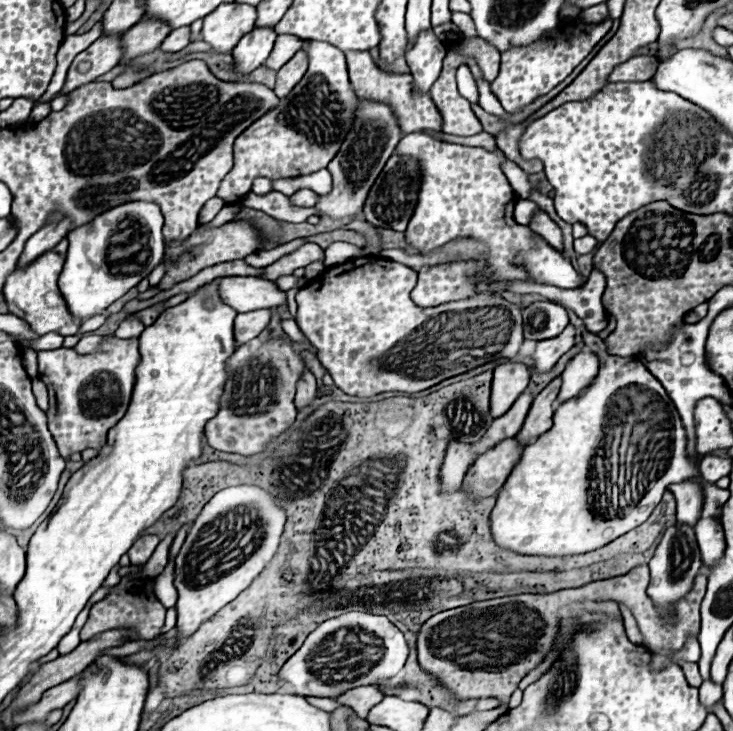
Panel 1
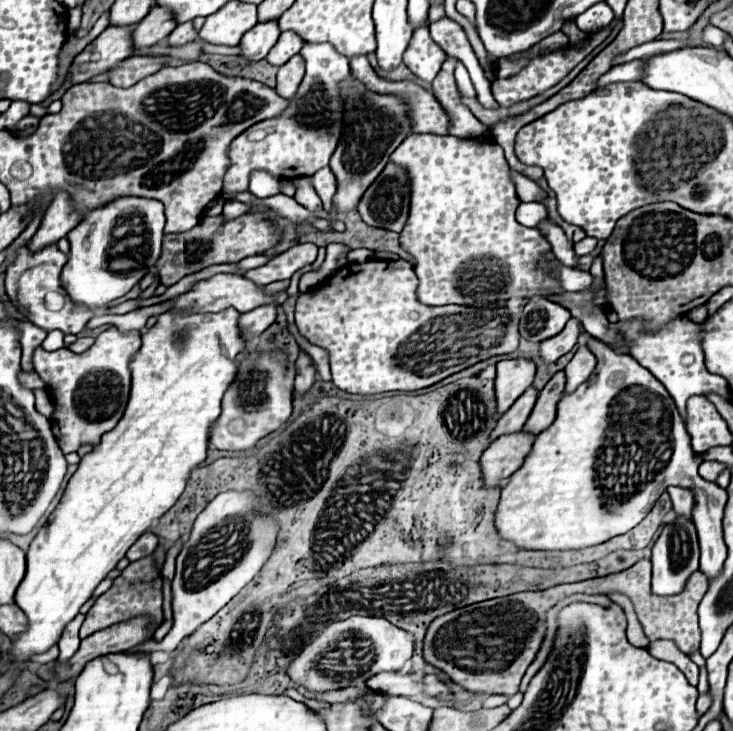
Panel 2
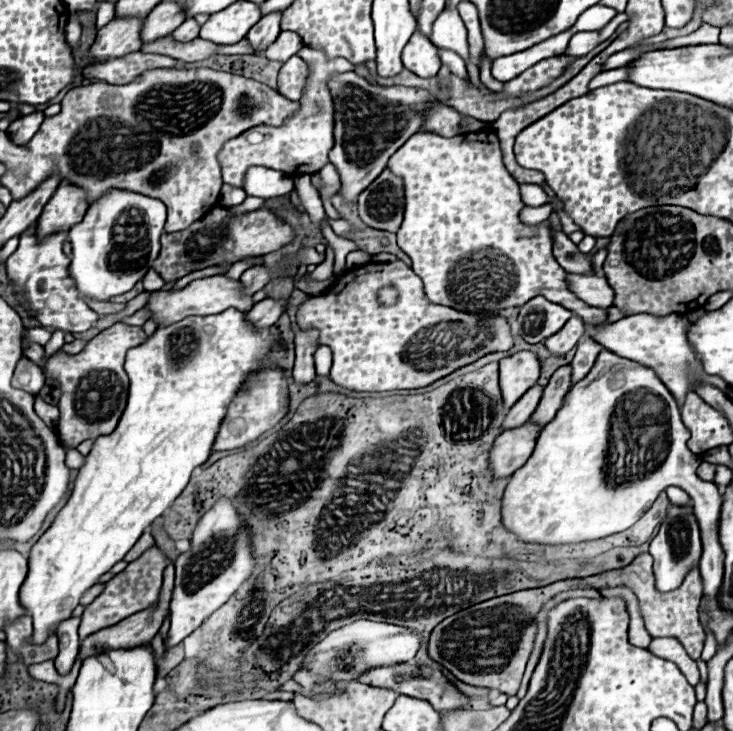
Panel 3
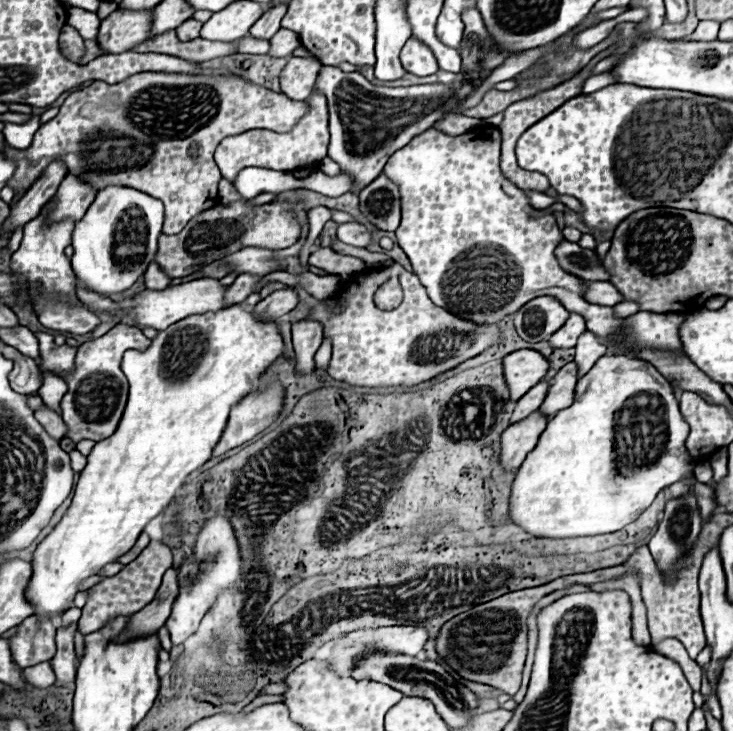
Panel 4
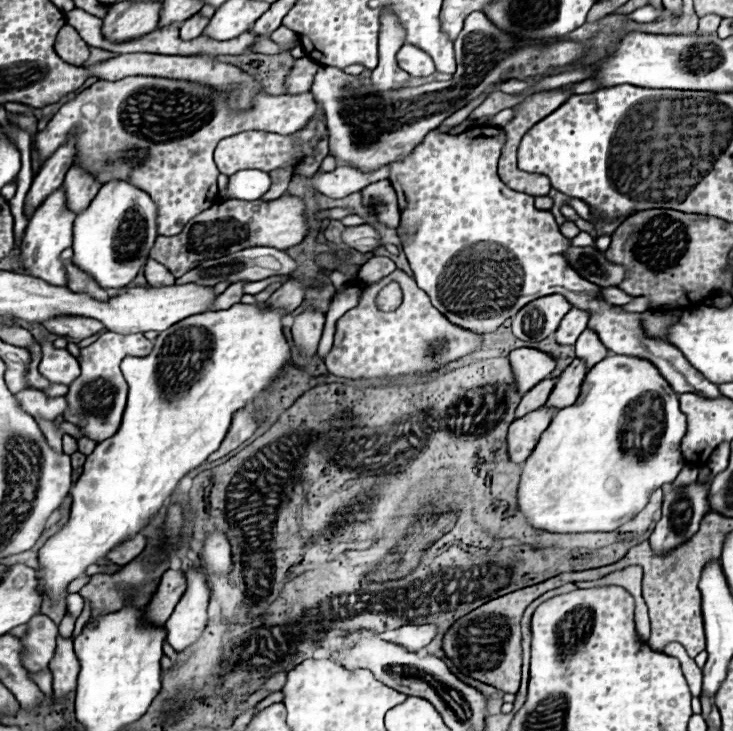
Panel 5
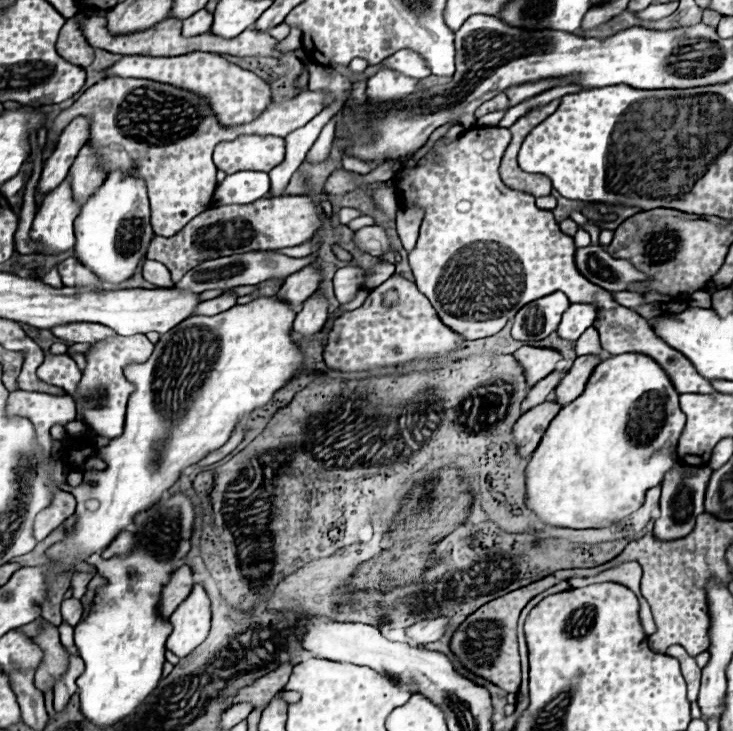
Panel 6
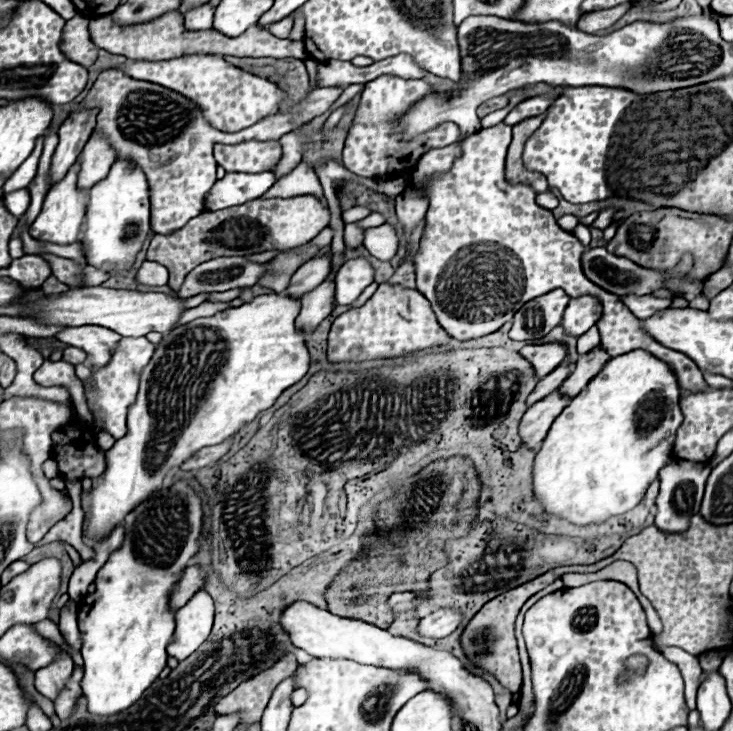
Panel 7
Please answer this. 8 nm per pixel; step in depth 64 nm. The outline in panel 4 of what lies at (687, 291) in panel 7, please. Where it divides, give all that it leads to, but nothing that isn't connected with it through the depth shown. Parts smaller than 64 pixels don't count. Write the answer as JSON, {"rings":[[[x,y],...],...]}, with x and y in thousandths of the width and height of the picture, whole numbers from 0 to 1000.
{"rings":[[[767,328],[756,347],[772,372],[794,383],[832,383],[816,350],[810,353],[810,342],[797,342],[786,331]]]}

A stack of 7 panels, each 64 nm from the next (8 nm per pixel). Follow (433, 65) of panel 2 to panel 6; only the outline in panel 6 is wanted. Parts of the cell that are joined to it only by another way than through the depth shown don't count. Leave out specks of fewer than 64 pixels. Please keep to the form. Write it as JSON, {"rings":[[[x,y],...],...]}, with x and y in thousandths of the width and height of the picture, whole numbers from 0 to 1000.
{"rings":[[[543,68],[543,71],[538,71],[532,79],[527,79],[527,85],[521,85],[524,90],[529,90],[529,93],[535,93],[535,96],[543,96],[543,98],[548,98],[548,101],[554,101],[554,104],[562,104],[562,107],[581,107],[581,104],[587,104],[589,98],[587,98],[587,93],[584,93],[584,88],[578,85],[578,79],[573,77],[573,74],[568,74],[565,68]]]}

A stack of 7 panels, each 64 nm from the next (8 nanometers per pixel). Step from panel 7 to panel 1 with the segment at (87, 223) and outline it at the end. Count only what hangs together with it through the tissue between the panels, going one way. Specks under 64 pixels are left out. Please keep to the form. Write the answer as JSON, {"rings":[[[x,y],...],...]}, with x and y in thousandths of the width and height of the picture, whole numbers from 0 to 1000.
{"rings":[[[180,276],[158,282],[126,301],[123,309],[104,312],[93,320],[95,339],[79,391],[93,424],[106,438],[139,430],[156,410],[169,405],[194,380],[199,380],[224,353],[221,326],[224,295],[216,279]]]}

